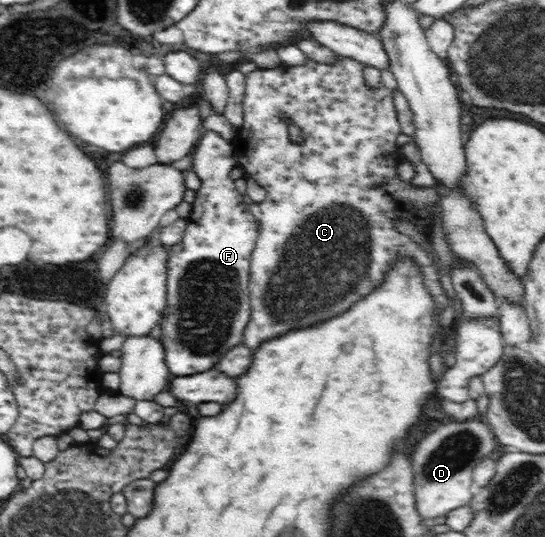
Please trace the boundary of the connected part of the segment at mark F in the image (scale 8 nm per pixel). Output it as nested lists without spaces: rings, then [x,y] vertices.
[[[206,130],[196,146],[196,150],[193,154],[193,164],[190,168],[192,171],[194,171],[194,173],[196,173],[196,175],[198,175],[198,178],[200,178],[201,188],[196,190],[197,197],[193,203],[191,217],[187,218],[187,226],[182,241],[168,248],[168,252],[170,252],[170,263],[168,263],[167,273],[167,309],[163,313],[163,318],[159,324],[162,329],[161,336],[163,337],[163,345],[167,351],[167,365],[173,376],[194,376],[200,373],[208,372],[212,369],[217,369],[219,367],[220,358],[224,357],[224,353],[228,353],[229,349],[235,348],[238,344],[243,343],[243,333],[248,323],[251,321],[249,277],[251,253],[255,248],[258,239],[258,232],[256,219],[249,208],[249,201],[246,197],[238,192],[234,181],[230,179],[230,171],[232,171],[232,168],[235,166],[237,166],[237,161],[235,155],[233,154],[232,143],[230,143],[228,140],[224,140],[224,138],[222,138],[216,132]]]

